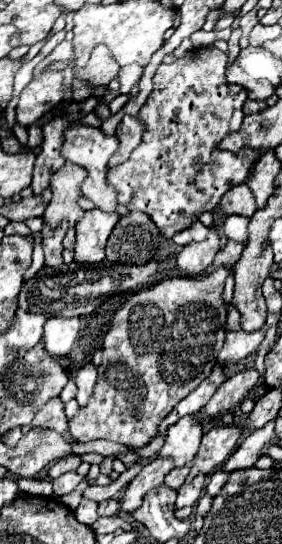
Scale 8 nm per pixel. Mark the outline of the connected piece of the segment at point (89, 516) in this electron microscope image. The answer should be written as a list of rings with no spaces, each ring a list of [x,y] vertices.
[[[82,498],[79,506],[74,510],[77,520],[86,525],[92,525],[98,518],[98,503]]]

